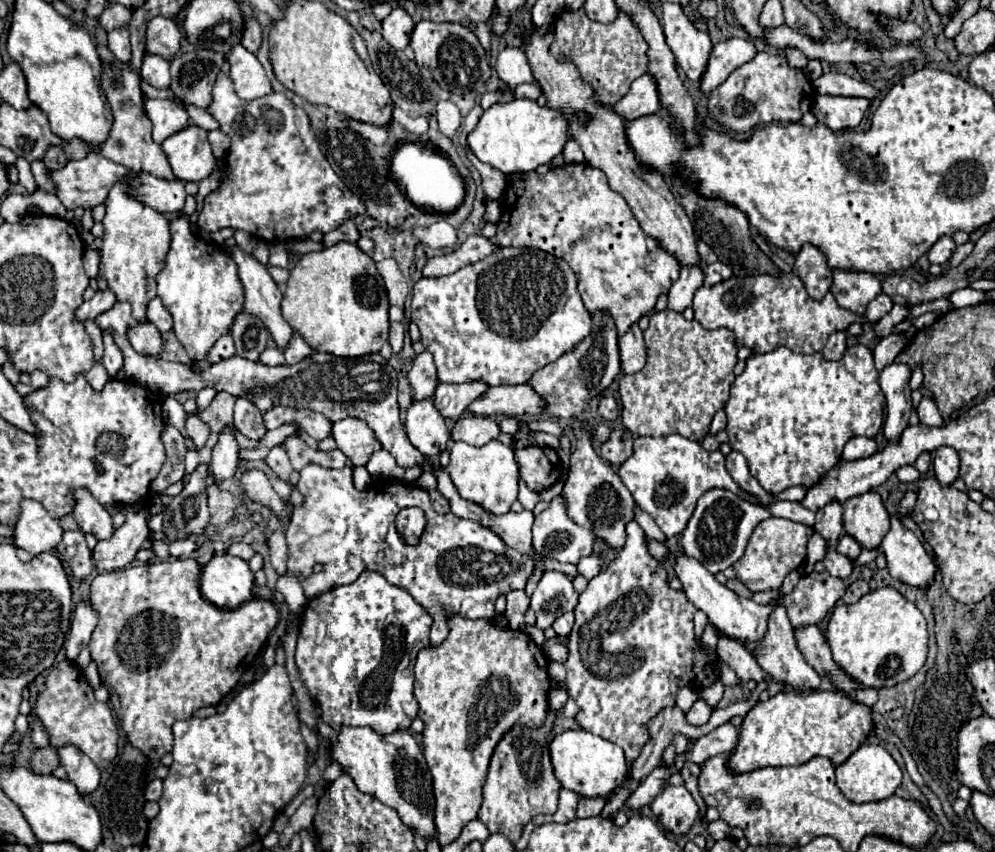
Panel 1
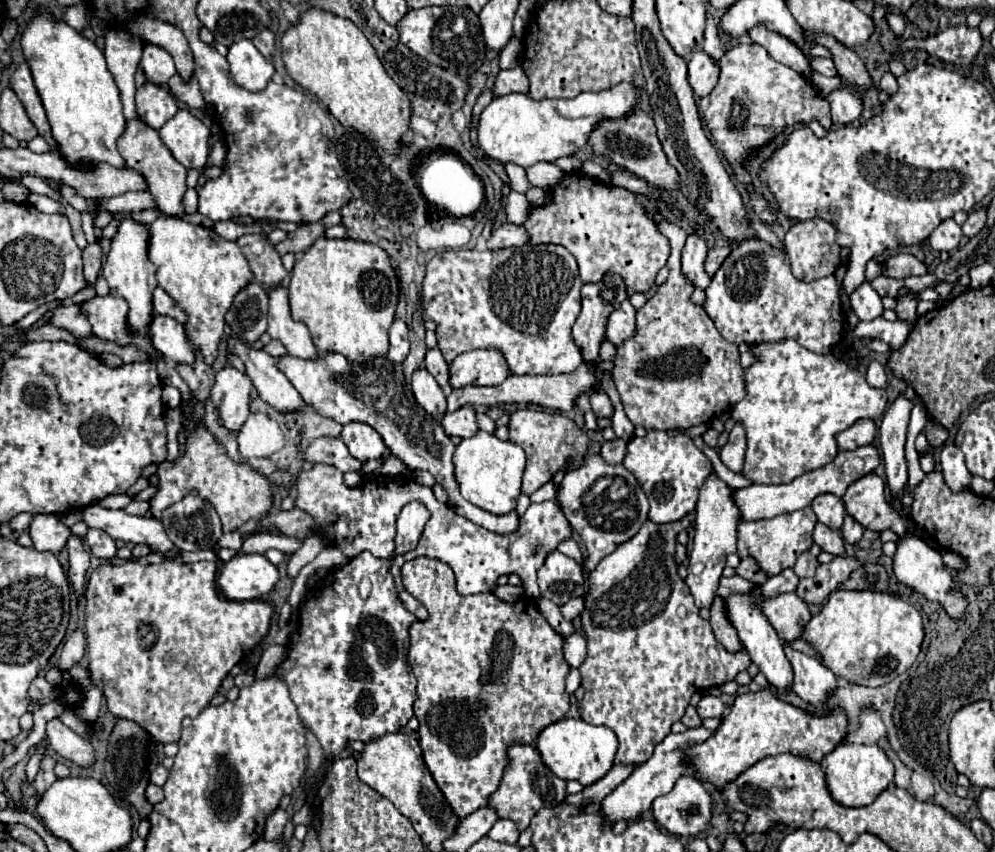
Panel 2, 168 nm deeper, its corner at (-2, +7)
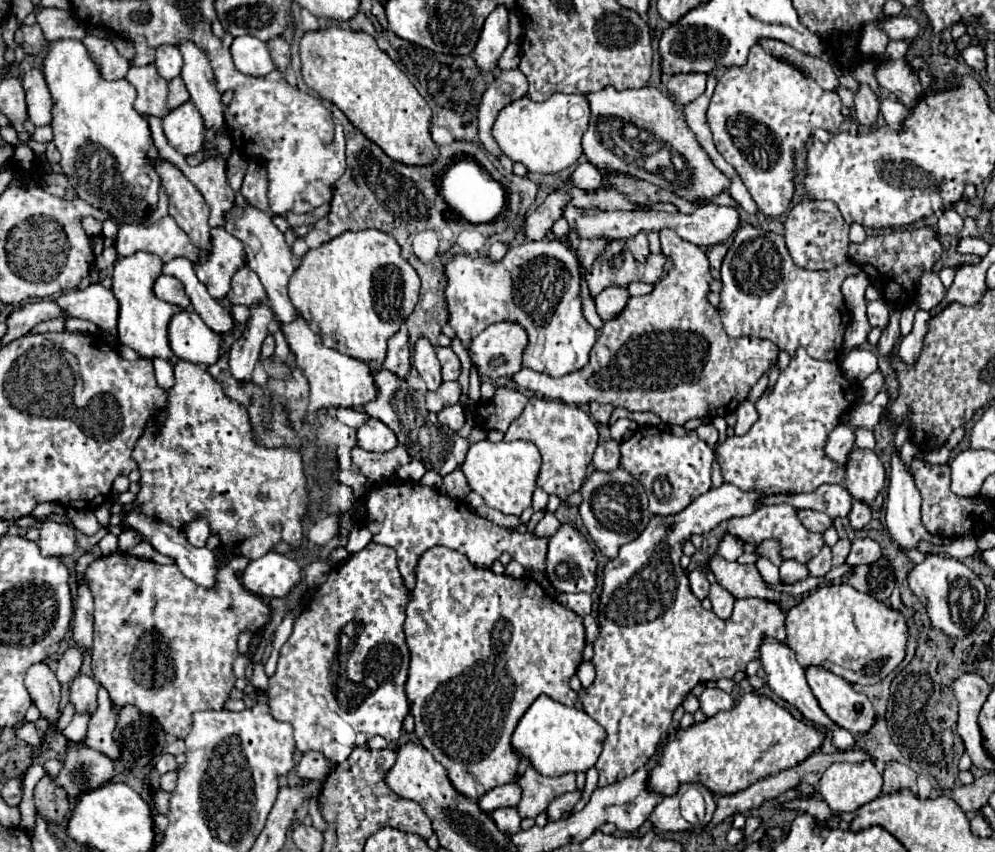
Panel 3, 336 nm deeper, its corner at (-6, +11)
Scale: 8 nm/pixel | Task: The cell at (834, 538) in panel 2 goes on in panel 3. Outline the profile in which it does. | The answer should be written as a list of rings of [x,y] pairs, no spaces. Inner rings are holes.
[[[800,510],[800,520],[802,524],[810,530],[810,532],[820,532],[824,534],[830,526],[832,526],[832,518],[822,514],[822,512],[814,512],[814,510]]]

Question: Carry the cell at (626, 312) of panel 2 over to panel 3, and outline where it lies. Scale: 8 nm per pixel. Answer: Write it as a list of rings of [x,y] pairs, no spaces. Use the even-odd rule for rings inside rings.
[[[606,288],[604,292],[600,292],[594,302],[596,302],[596,312],[600,314],[600,318],[606,320],[614,320],[614,316],[618,316],[618,312],[622,312],[622,308],[626,308],[626,300],[630,300],[630,294],[626,288]]]

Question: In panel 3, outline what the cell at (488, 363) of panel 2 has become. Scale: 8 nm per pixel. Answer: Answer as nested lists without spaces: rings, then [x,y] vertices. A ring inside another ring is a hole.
[[[498,322],[488,326],[484,332],[480,332],[468,346],[470,360],[478,374],[482,378],[502,378],[502,376],[514,376],[522,368],[522,350],[526,346],[528,338],[526,332],[518,324],[508,324],[508,322]]]

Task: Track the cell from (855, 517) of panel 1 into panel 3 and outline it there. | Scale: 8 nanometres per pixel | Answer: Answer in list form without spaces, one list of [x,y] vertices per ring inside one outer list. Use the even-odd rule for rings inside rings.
[[[854,448],[846,462],[846,476],[842,486],[850,492],[854,500],[862,500],[872,504],[876,496],[882,492],[886,480],[886,472],[882,462],[872,450]]]

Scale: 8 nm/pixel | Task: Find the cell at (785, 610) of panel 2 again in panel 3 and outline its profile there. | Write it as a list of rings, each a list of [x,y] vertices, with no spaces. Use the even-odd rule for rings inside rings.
[[[716,554],[710,560],[710,570],[716,574],[718,584],[726,588],[734,598],[774,600],[774,604],[782,604],[784,614],[800,604],[800,600],[794,594],[786,594],[770,588],[770,584],[758,572],[756,564],[726,562],[722,556]]]

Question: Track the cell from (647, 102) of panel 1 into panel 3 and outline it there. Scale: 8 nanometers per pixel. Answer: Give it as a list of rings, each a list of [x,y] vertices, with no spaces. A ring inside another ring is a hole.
[[[552,94],[544,102],[534,102],[528,96],[522,96],[500,110],[492,136],[502,152],[510,160],[522,162],[528,172],[554,174],[572,166],[582,156],[582,136],[588,128],[588,120],[590,104],[584,94]]]

